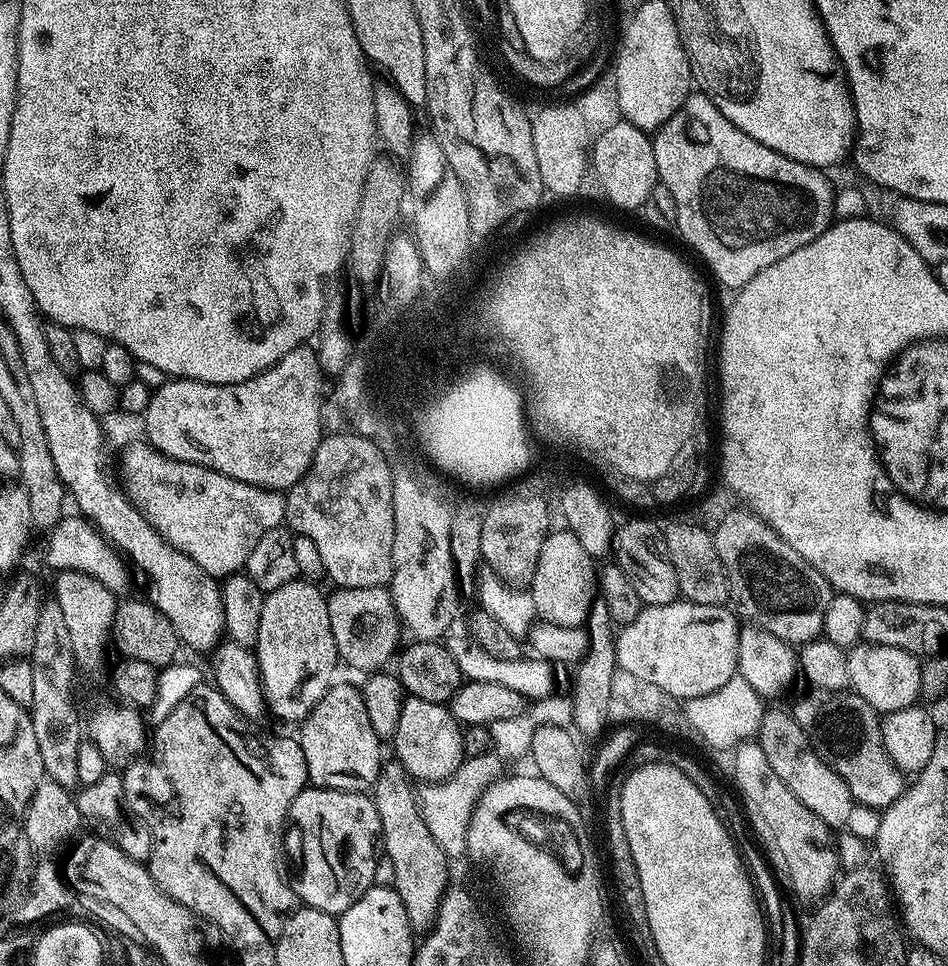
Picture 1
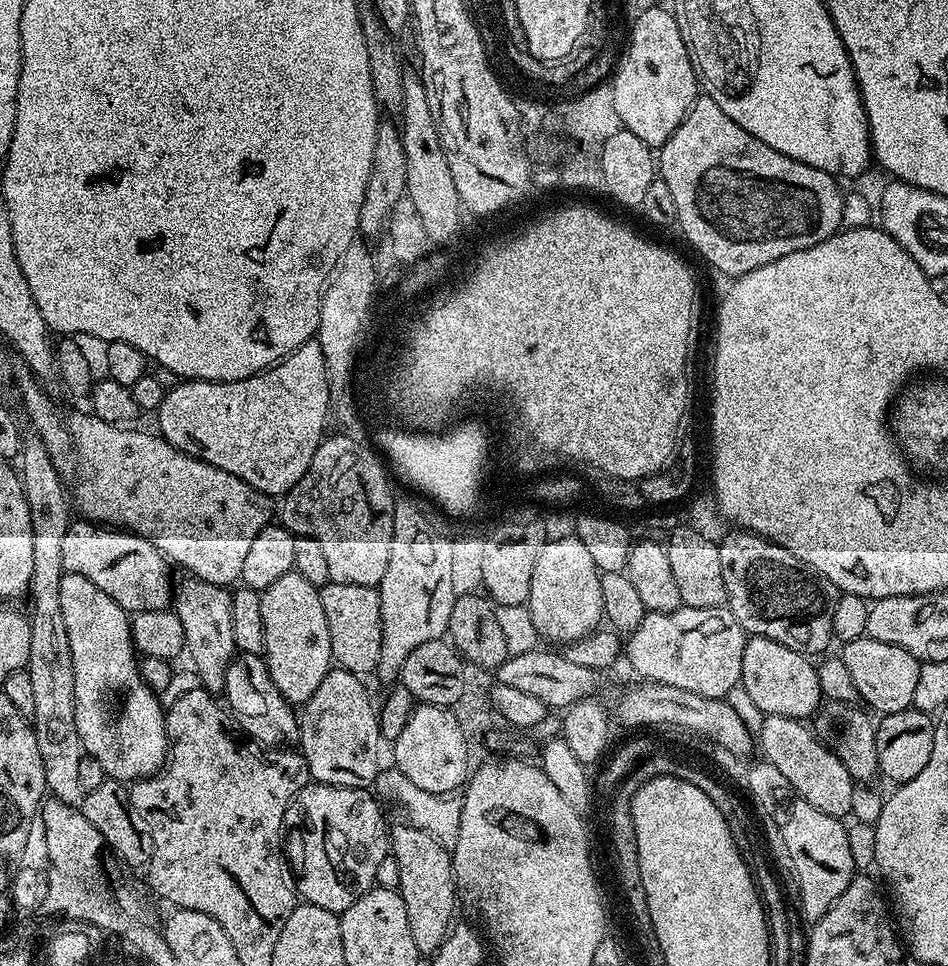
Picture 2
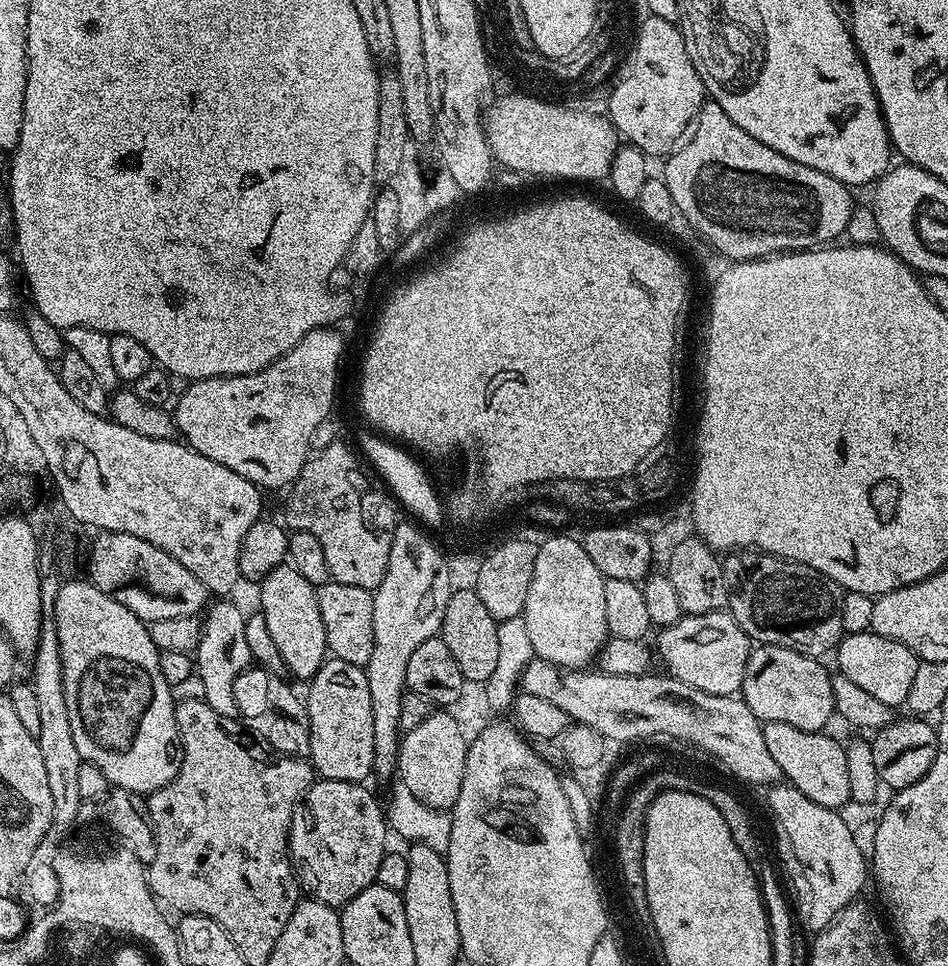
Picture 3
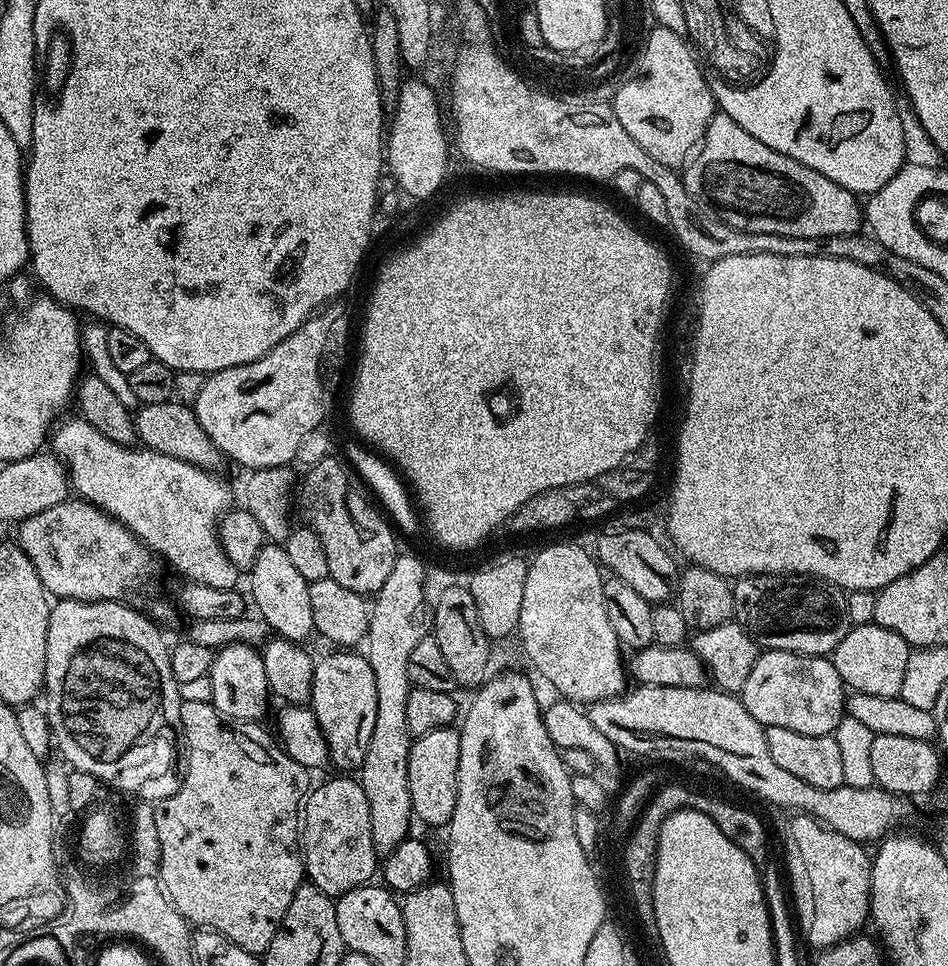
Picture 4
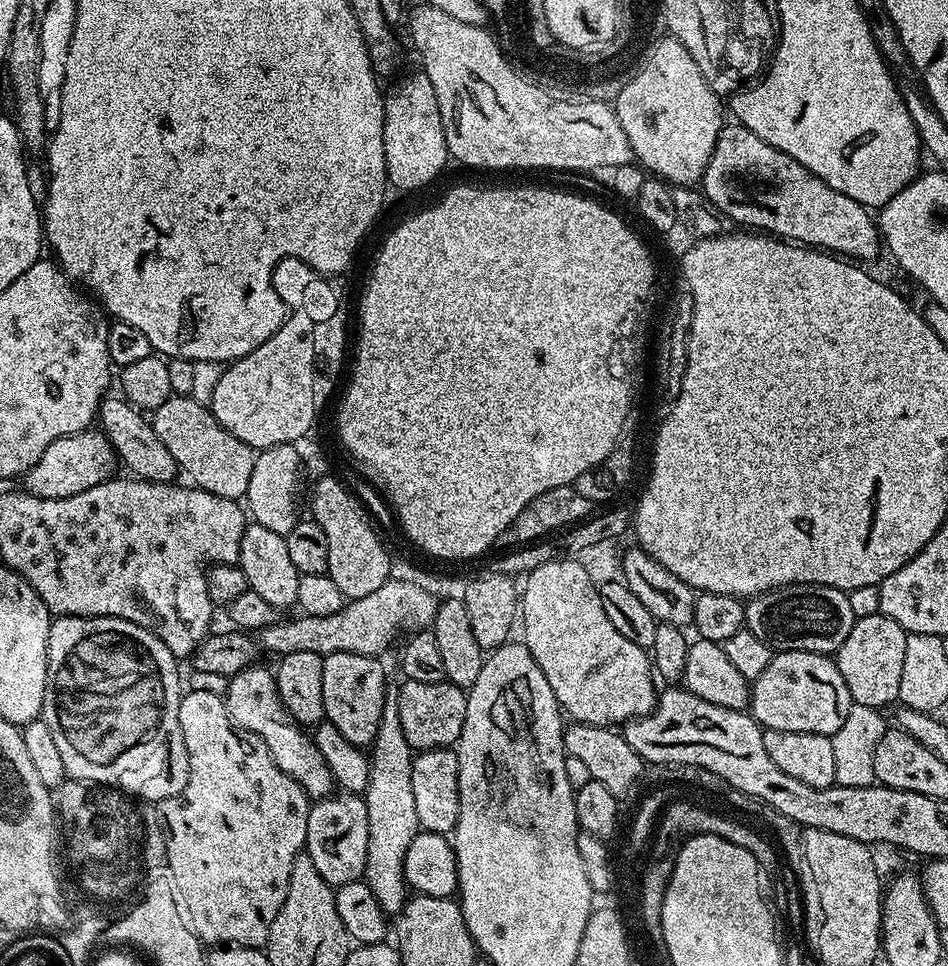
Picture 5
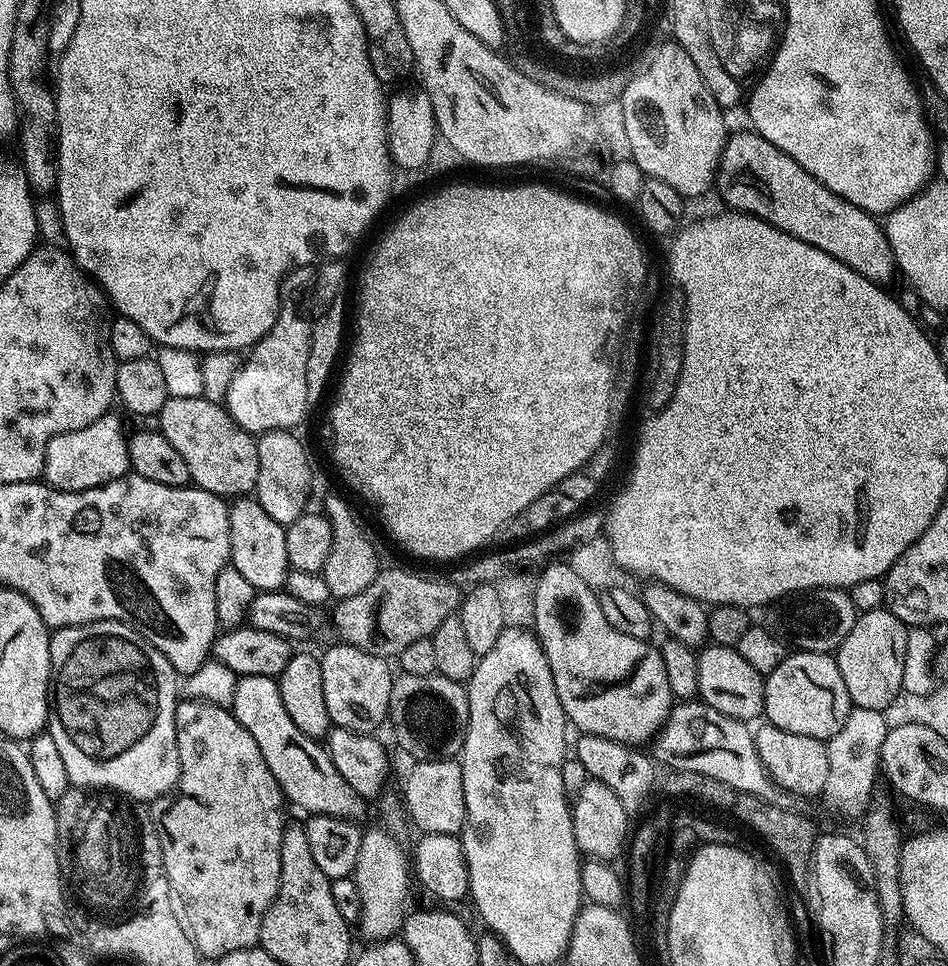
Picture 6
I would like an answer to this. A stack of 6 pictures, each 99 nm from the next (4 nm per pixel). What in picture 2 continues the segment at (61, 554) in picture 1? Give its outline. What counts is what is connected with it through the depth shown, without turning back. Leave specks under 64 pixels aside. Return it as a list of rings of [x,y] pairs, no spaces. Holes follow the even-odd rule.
[[[83,518],[69,523],[66,536],[62,538],[62,566],[65,572],[82,574],[102,590],[102,594],[110,594],[118,606],[122,606],[129,614],[146,610],[165,610],[174,600],[173,569],[169,561],[144,536],[135,535],[127,530],[113,530],[108,526],[97,526]]]

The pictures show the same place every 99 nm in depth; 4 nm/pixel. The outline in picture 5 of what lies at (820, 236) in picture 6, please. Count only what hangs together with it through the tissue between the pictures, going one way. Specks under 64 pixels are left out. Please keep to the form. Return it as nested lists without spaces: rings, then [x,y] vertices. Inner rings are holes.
[[[739,122],[725,123],[720,129],[714,154],[710,154],[710,162],[704,171],[702,191],[704,197],[714,202],[714,206],[727,216],[733,225],[759,230],[781,240],[823,250],[829,254],[839,254],[856,262],[872,260],[882,252],[880,230],[869,209],[854,202],[854,198],[846,198],[846,194],[838,194],[838,190],[826,186],[826,182],[806,170],[802,162],[794,162],[790,154],[782,154],[782,150],[762,142],[762,138],[743,128]]]

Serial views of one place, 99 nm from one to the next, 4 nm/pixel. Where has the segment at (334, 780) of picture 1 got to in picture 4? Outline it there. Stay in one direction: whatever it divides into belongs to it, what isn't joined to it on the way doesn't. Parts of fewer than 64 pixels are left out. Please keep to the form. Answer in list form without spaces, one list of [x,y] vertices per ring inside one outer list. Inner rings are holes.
[[[332,650],[324,661],[321,659],[314,670],[310,707],[322,726],[329,761],[337,764],[341,773],[355,773],[366,758],[366,746],[370,746],[370,734],[374,734],[374,714],[378,714],[378,689],[374,687],[374,670],[370,670],[367,655],[359,656],[356,650]]]

